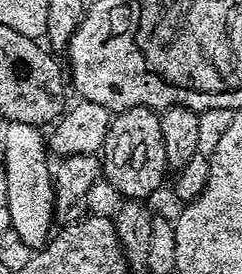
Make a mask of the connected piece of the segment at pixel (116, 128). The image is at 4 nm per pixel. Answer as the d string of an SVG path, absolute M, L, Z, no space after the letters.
M134 107L120 111L109 125L109 133L103 142L101 152L102 178L108 179L124 199L150 200L150 195L169 175L165 157L165 137L161 137L159 115L149 107Z

